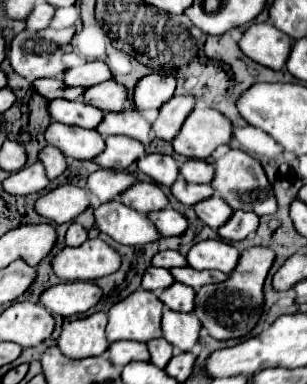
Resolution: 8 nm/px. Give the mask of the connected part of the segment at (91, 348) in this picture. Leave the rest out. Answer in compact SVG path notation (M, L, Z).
M101 311L93 313L91 317L67 323L57 343L61 353L69 359L97 357L105 353L105 349L111 345L111 341L105 337L105 325L107 315Z

